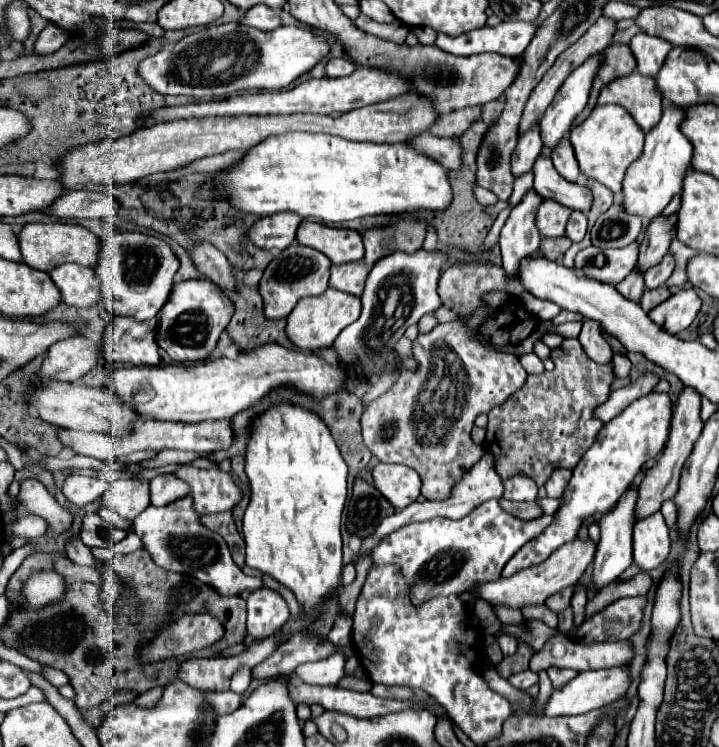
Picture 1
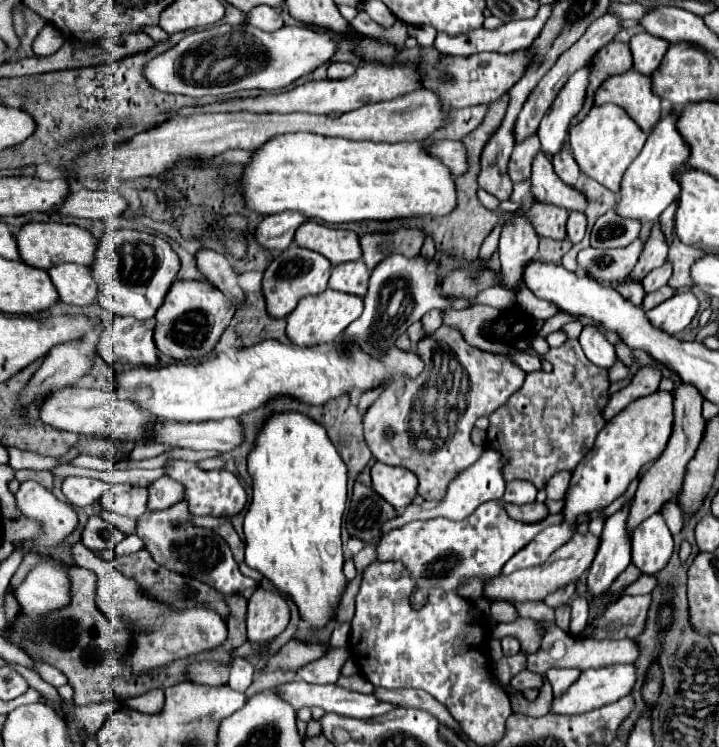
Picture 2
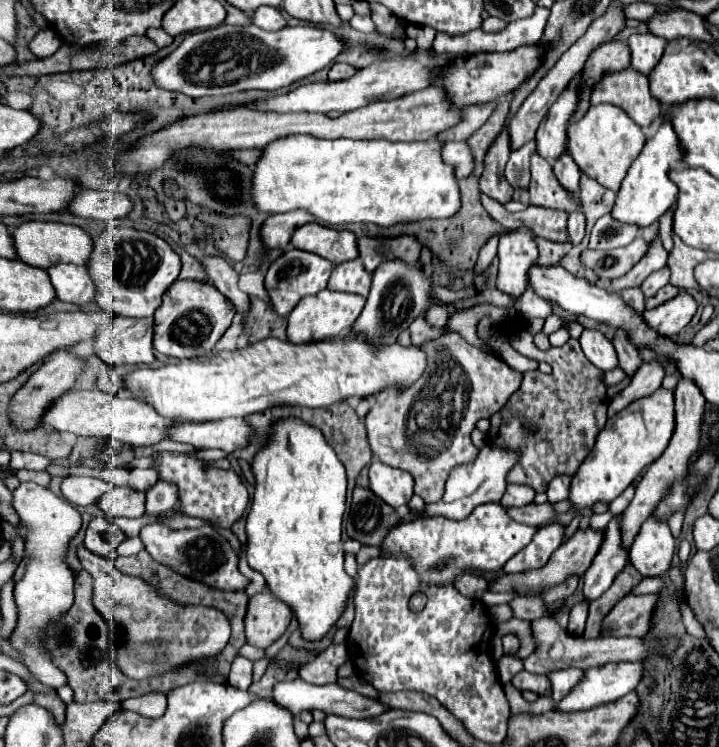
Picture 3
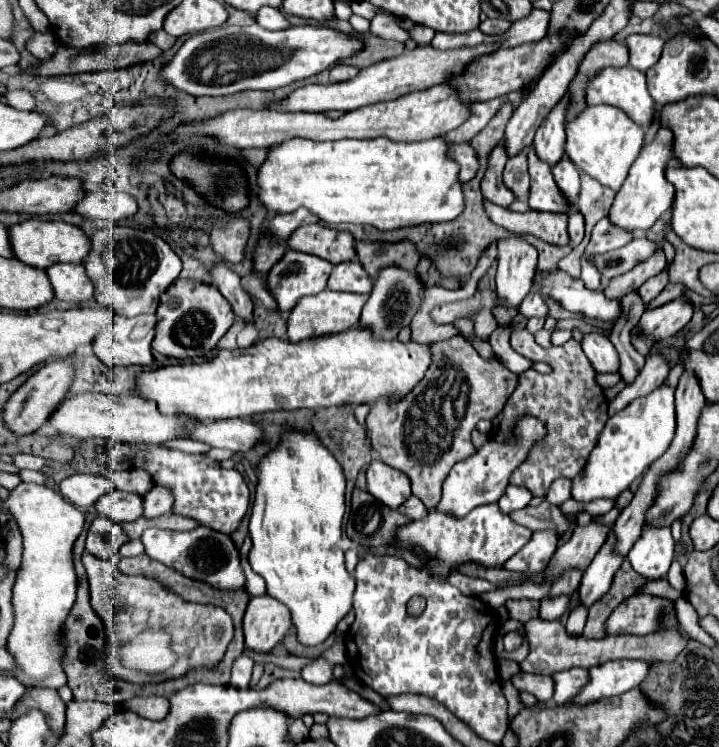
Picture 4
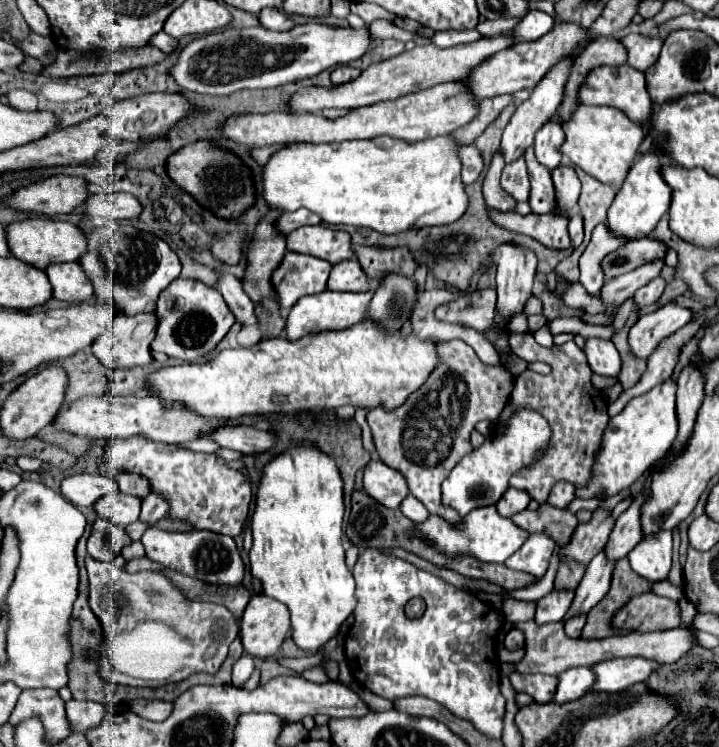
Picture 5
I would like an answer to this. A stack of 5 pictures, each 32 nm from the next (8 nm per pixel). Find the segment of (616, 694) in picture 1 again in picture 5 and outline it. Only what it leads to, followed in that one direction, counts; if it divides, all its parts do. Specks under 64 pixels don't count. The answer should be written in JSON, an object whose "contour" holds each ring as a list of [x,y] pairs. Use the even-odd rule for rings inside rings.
{"contour":[[[642,656],[604,660],[596,666],[592,666],[592,670],[596,672],[596,684],[592,686],[592,690],[596,690],[596,692],[620,692],[624,688],[630,688],[636,682],[646,680],[660,666],[662,666],[660,662],[646,660]]]}

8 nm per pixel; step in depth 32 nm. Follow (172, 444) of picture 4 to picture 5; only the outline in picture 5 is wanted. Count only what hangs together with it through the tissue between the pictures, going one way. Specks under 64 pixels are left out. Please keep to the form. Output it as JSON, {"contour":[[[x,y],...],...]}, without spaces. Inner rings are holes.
{"contour":[[[199,438],[193,442],[178,444],[177,446],[184,448],[184,450],[192,450],[194,452],[201,452],[206,454],[214,453],[217,449],[220,448],[217,443],[204,438]]]}

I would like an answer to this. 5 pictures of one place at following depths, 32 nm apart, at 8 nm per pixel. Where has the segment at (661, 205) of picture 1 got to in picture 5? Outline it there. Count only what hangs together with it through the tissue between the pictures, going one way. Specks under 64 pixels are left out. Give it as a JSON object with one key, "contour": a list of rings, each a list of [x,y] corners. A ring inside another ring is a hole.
{"contour":[[[652,146],[652,150],[648,154],[644,154],[630,170],[628,176],[620,188],[620,192],[616,194],[612,206],[608,208],[608,230],[616,236],[616,238],[626,238],[626,240],[636,240],[642,236],[648,236],[658,220],[668,212],[668,204],[670,204],[670,188],[668,184],[664,184],[662,176],[660,176],[660,148]]]}

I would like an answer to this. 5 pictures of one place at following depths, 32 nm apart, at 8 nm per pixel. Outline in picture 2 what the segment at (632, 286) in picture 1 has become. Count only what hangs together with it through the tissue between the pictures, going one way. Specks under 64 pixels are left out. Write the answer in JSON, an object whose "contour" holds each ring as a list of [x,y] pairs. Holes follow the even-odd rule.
{"contour":[[[628,282],[624,286],[618,288],[618,292],[628,300],[632,302],[634,306],[642,308],[642,300],[644,300],[644,290],[642,290],[642,284],[636,284],[636,282]]]}

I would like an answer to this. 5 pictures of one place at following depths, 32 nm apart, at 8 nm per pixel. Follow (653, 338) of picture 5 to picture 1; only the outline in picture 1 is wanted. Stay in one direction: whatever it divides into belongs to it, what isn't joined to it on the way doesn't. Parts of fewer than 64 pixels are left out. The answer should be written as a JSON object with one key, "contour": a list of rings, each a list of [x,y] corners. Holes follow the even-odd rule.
{"contour":[[[686,288],[686,290],[678,290],[660,306],[650,310],[648,316],[668,334],[678,334],[692,324],[698,310],[700,310],[700,298],[692,288]]]}

